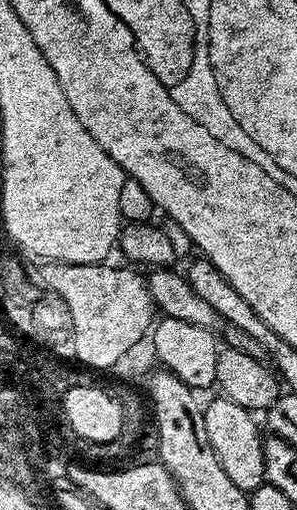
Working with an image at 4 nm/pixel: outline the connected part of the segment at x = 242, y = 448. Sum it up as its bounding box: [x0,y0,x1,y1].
[202,397,266,492]

